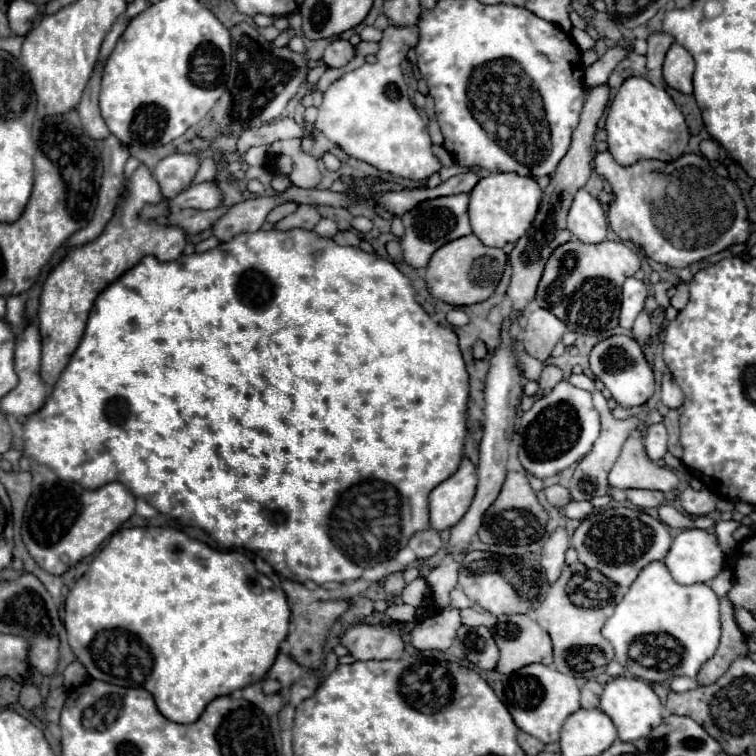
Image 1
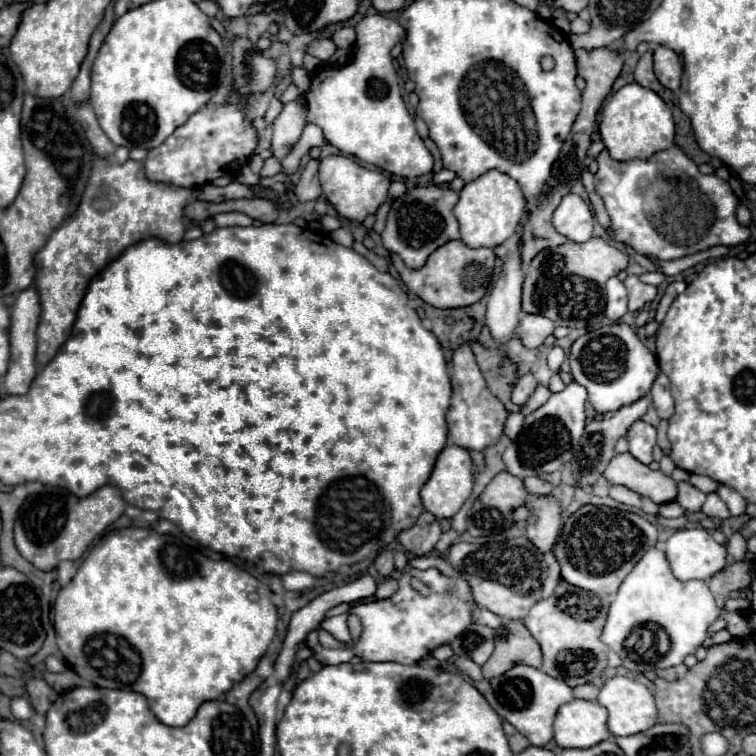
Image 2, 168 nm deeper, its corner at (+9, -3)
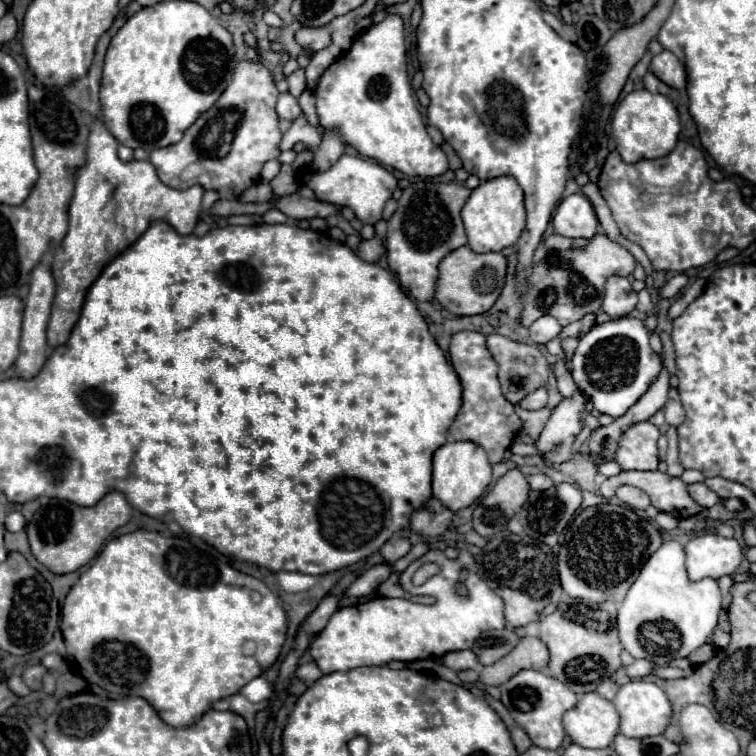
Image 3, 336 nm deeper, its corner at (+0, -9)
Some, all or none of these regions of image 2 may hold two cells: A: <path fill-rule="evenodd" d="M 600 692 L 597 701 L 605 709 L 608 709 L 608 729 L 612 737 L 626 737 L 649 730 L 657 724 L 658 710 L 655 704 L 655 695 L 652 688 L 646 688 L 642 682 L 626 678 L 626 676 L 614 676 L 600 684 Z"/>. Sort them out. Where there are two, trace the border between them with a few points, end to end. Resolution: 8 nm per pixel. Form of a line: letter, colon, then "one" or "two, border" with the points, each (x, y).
A: one

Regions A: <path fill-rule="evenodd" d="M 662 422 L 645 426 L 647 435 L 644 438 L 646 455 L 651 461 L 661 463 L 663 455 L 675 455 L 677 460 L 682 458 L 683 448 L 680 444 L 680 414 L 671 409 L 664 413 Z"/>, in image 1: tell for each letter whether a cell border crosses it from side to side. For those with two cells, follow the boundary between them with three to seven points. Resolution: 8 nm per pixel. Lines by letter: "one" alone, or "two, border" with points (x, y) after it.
A: two, border (662, 421), (667, 432), (667, 451), (669, 454)

